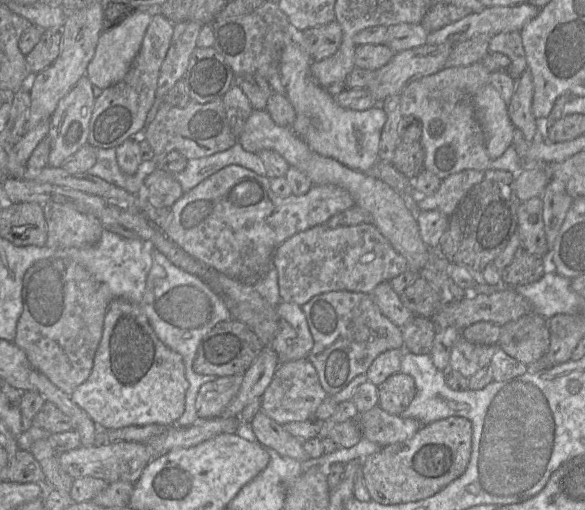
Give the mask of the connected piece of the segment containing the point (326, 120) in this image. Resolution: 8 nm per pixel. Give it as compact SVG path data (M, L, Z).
M297 41L285 45L279 64L282 92L295 110L292 131L309 148L321 156L363 173L369 173L379 160L378 151L386 113L380 105L367 110L352 110L339 106L334 97L323 89L311 73L313 60Z

